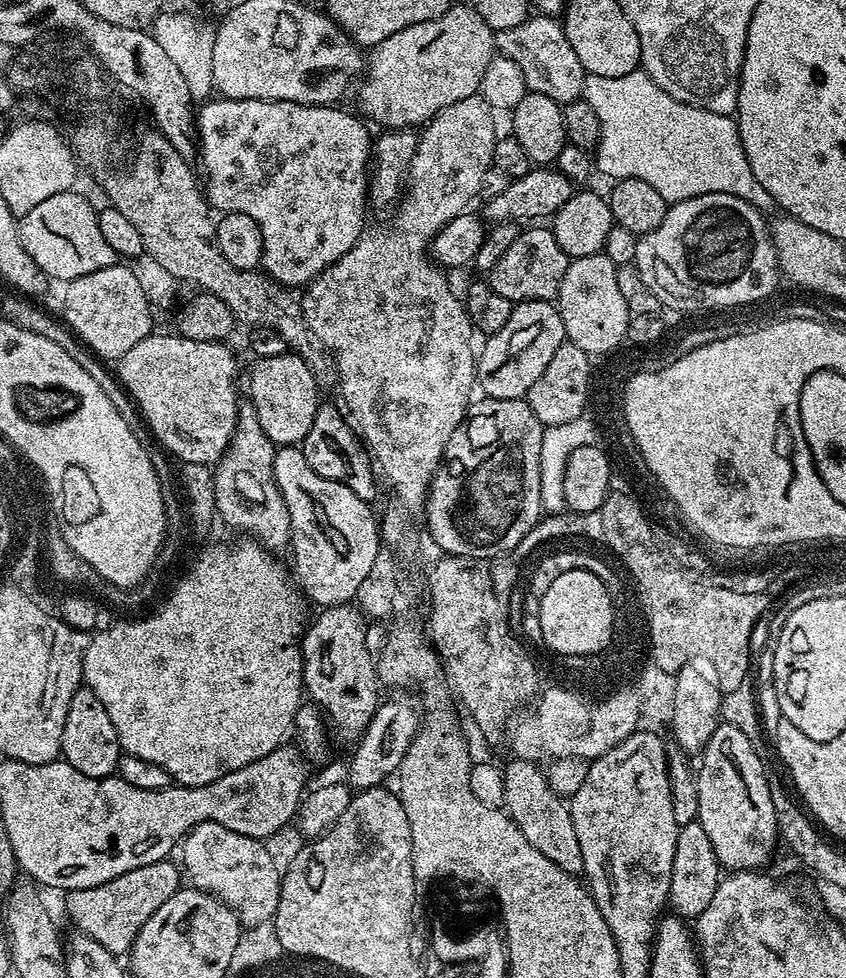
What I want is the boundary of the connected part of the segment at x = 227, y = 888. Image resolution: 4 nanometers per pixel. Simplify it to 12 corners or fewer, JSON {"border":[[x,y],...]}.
{"border":[[200,823],[181,843],[197,890],[243,927],[277,912],[282,872],[263,841]]}

